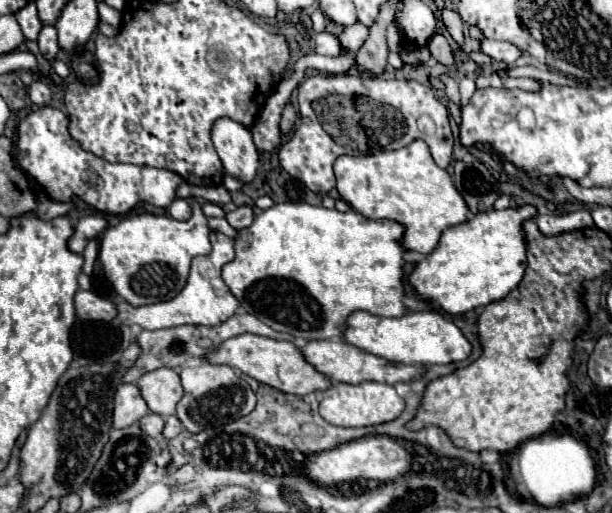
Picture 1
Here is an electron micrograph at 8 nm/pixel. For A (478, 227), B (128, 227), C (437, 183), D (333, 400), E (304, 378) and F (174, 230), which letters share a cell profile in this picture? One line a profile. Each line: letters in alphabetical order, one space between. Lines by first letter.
A
B F
C
D
E

